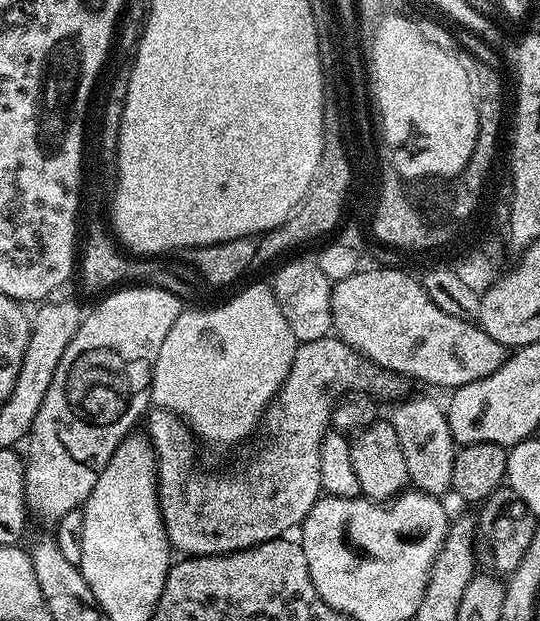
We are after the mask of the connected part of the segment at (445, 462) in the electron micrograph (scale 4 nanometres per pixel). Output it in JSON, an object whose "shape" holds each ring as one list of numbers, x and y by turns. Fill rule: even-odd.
{"shape":[[409,397,398,400,391,414,391,420,395,427,395,435,399,435,399,443,403,447,403,459,407,459,407,471,412,488,418,493,426,493,432,497,444,498,453,488,451,471,455,471,455,455,459,448,451,435,449,426,449,414,437,401,429,397]]}

